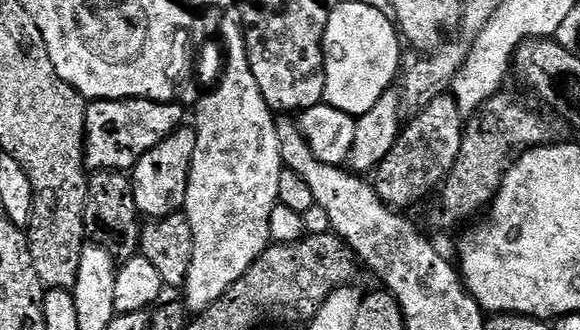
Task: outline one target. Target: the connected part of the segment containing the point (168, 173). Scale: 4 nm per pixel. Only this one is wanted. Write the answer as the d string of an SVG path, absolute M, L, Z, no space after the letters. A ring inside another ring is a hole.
M181 125L154 149L146 152L130 172L134 201L141 216L148 221L159 221L177 214L186 201L192 158L196 148L196 132L191 126Z

